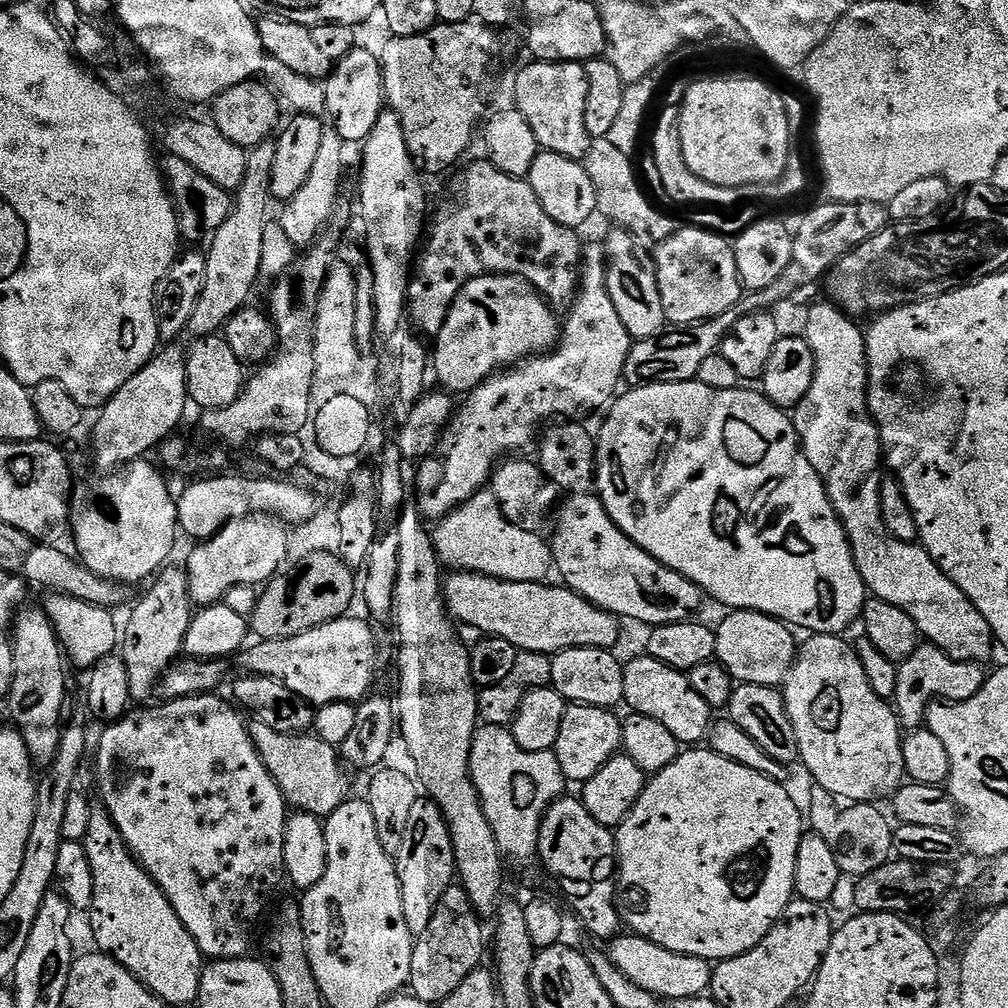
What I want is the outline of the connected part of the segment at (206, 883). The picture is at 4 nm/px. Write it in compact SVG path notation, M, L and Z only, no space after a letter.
M216 694L183 696L177 700L161 703L156 706L160 708L152 708L149 712L129 711L119 720L109 723L104 728L105 732L101 734L100 741L97 744L95 741L94 744L94 752L96 748L96 788L100 791L101 800L99 803L122 834L133 858L140 863L141 868L146 870L146 874L150 874L150 878L154 878L162 894L166 894L170 906L174 906L174 914L178 914L178 918L182 918L182 926L190 930L190 938L194 938L201 953L213 961L244 958L251 953L248 951L252 948L252 935L256 932L256 923L260 919L261 921L265 919L269 911L268 903L271 902L280 880L282 884L285 879L284 828L288 825L289 818L284 796L278 790L274 778L266 770L264 763L260 761L260 755L248 736L245 717L227 699L226 701L219 700L218 697L219 695Z

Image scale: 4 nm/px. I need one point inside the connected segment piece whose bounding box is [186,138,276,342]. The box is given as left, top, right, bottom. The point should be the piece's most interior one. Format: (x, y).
(233, 261)

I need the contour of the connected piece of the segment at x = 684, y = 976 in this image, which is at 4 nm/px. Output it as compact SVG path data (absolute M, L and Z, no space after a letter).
M617 935L607 945L606 951L612 957L614 966L618 966L618 970L622 970L630 982L642 986L642 990L650 990L650 994L659 996L661 1001L669 1002L703 996L711 989L713 965L709 961L686 954L674 954L674 950L658 946L647 935L624 935Z

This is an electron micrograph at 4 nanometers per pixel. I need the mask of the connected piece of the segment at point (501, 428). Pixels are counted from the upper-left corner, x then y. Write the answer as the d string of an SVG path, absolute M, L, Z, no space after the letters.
M585 243L576 299L570 305L572 313L563 317L556 347L503 374L488 377L463 397L464 405L453 411L436 449L419 461L414 501L422 517L436 522L466 503L491 481L494 469L505 457L523 453L520 451L537 439L545 422L557 418L583 421L583 416L603 409L617 395L616 387L624 380L626 358L634 341L622 326L614 302L610 302L607 269L603 243Z

